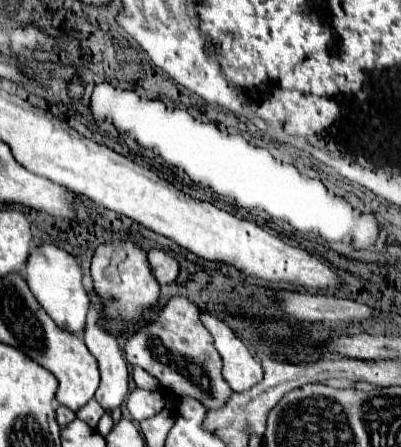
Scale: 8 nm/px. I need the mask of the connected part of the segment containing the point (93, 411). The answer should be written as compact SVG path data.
M90 399L90 403L84 405L82 409L78 409L76 415L78 415L78 419L86 421L90 427L96 427L98 419L104 415L104 409L100 407L100 403L96 399Z

